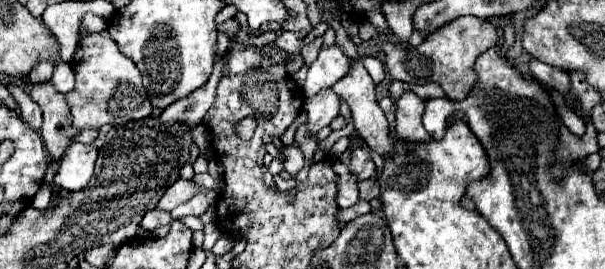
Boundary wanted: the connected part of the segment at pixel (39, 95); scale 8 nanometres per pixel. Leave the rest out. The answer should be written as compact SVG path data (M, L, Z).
M52 81L44 83L30 83L30 97L40 105L44 113L44 125L40 127L40 135L46 143L48 153L52 159L60 159L70 143L70 139L78 133L72 127L72 117L62 93L58 93Z

